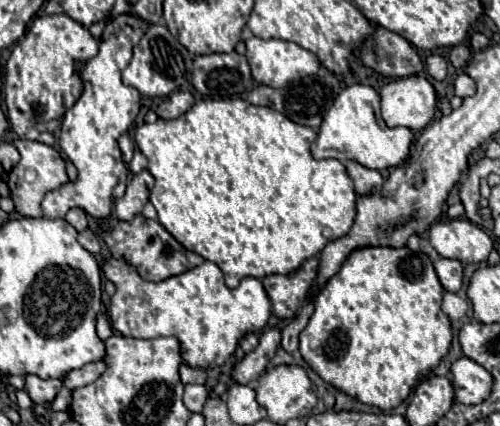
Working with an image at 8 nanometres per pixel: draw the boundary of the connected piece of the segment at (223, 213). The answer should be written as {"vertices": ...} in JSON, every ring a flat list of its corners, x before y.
{"vertices":[[202,98,200,102,196,102,186,114,182,114,176,120,158,120,154,124,142,124,136,130,136,144,142,150,142,154,148,158,148,172,156,178,156,186,150,192,150,202,154,204,156,212,158,212,158,220,160,224,190,252,200,254,204,260,214,262,226,278,226,286,228,288,236,288,238,282,246,276,254,276,258,280,262,280,264,276,270,274,292,274,304,260,314,258,322,252,322,248,330,242,336,240,340,236,344,236,356,216,356,192,354,192,354,184,346,172,346,168,338,162,338,160,314,160,310,154,310,144,316,138,317,133,296,124,292,120,288,120,284,114,274,112,270,108,262,108,262,106,252,106,250,102,244,100,210,100,210,98]]}

